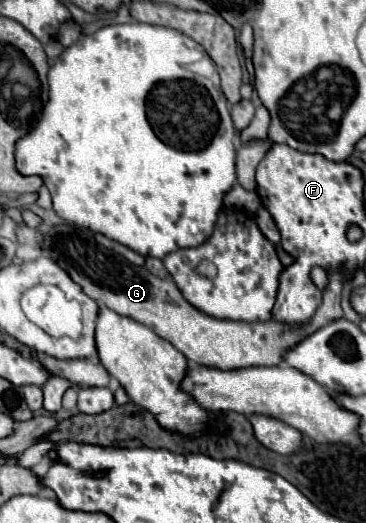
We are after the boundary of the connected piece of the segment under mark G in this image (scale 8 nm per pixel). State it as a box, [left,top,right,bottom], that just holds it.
[45,224,343,370]

